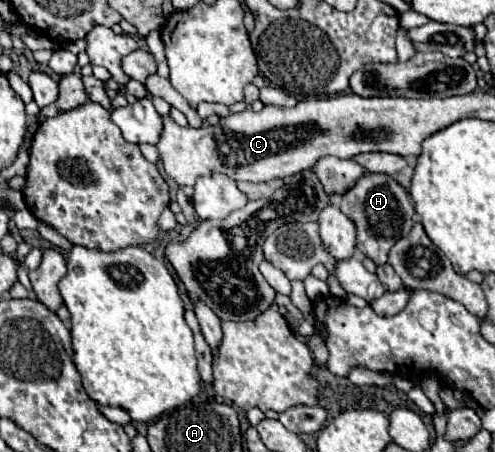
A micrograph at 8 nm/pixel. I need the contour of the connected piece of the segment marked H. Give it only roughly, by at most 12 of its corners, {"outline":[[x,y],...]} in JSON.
{"outline":[[365,173],[339,207],[357,227],[357,249],[387,263],[413,227],[409,191]]}

